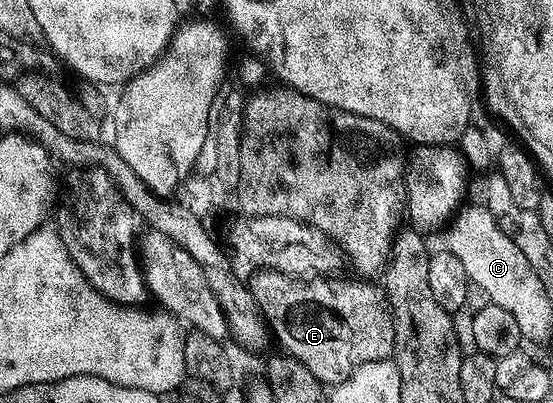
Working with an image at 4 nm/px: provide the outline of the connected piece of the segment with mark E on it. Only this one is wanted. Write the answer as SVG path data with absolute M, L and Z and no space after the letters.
M263 268L255 271L250 282L252 298L270 331L271 337L281 342L283 349L296 358L322 383L335 384L346 380L354 368L370 364L374 360L392 358L396 341L394 340L394 320L388 299L384 297L379 285L371 286L371 281L343 282L340 276L300 277Z

